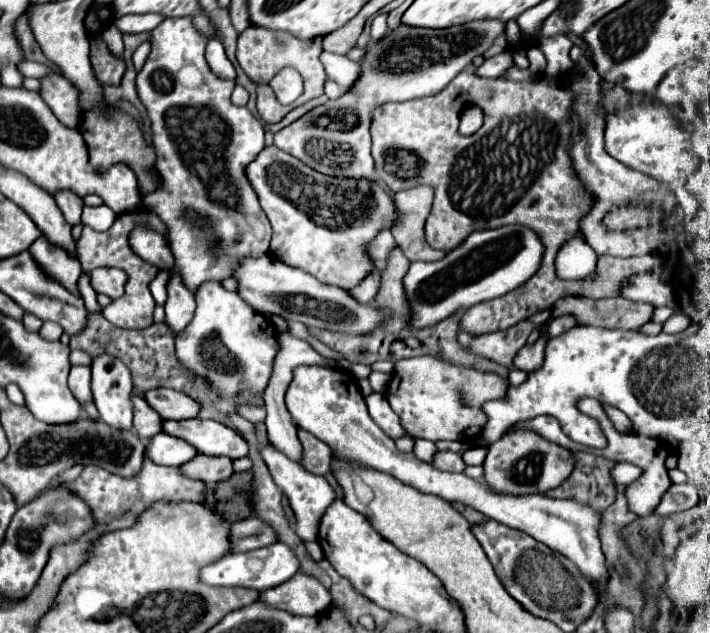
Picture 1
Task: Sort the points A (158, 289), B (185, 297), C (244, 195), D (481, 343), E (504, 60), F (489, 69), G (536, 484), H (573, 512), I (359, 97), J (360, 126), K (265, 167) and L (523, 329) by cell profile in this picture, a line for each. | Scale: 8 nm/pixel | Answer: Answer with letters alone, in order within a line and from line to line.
A
B
C
D L
E F
G
H
I J
K

